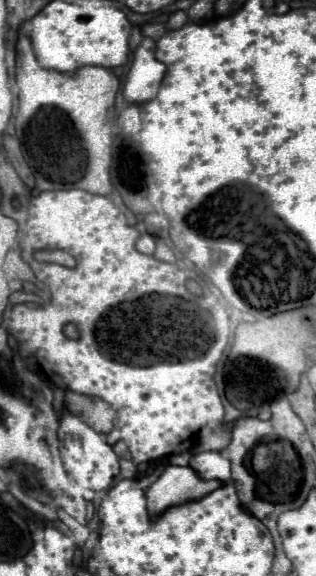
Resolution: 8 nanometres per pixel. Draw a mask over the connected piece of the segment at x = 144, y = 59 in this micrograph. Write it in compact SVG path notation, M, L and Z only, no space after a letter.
M144 38L136 48L124 84L124 98L128 102L148 102L156 96L166 68L156 60L154 50L156 42L152 38Z

